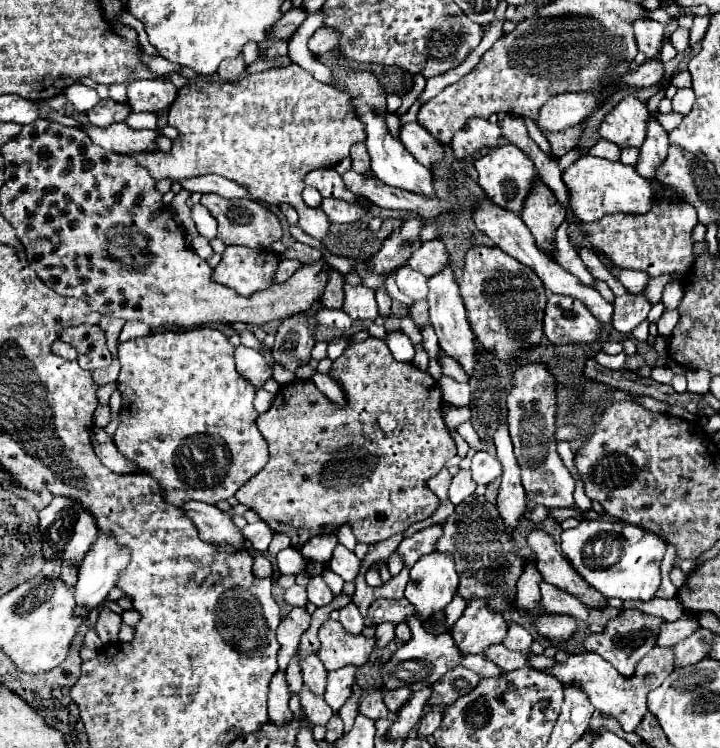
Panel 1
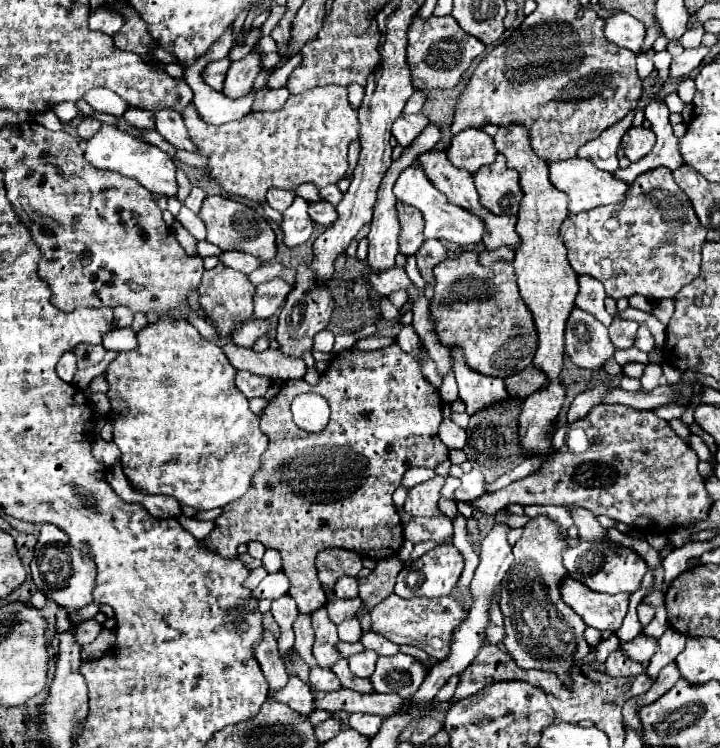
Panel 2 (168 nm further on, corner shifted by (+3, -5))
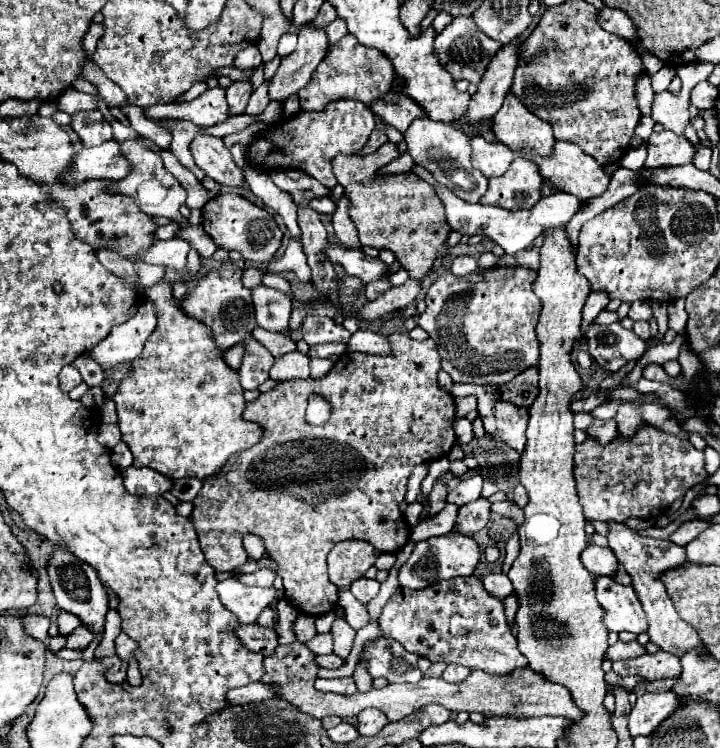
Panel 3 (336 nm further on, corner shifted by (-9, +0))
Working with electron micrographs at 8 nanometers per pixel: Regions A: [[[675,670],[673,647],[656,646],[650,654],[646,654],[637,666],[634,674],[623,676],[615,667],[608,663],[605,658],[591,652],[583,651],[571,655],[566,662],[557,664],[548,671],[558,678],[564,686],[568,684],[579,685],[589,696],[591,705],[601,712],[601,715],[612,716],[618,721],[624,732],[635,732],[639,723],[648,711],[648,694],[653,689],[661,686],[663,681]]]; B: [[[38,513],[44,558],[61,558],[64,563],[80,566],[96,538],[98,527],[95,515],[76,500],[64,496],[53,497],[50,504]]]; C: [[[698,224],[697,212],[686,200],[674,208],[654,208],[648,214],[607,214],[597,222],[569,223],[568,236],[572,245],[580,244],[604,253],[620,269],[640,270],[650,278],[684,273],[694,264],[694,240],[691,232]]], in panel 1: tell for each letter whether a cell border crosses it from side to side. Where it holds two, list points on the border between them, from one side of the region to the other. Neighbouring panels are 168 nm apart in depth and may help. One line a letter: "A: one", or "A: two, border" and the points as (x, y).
A: one
B: one
C: one

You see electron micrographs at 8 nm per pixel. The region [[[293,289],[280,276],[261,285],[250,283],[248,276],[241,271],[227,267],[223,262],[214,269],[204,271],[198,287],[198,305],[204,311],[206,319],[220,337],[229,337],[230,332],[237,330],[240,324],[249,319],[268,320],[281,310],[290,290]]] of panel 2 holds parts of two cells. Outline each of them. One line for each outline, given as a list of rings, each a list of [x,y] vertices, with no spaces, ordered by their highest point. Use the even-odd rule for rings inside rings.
[[[223,262],[214,269],[204,271],[198,291],[198,305],[204,311],[206,319],[220,337],[229,337],[230,332],[237,330],[240,324],[248,322],[252,315],[253,291],[255,285],[241,271],[227,267]]]
[[[280,276],[261,285],[253,291],[253,312],[250,319],[268,320],[281,310],[290,290],[293,289]]]

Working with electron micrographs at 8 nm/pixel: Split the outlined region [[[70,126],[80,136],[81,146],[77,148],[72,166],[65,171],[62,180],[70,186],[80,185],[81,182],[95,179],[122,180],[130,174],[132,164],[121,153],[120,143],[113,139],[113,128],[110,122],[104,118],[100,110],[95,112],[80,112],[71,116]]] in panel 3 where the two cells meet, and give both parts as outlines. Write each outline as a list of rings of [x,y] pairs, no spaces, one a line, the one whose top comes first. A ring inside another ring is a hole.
[[[100,110],[80,112],[71,116],[70,126],[80,136],[82,146],[99,146],[113,140],[113,128]]]
[[[118,140],[106,141],[99,146],[79,146],[72,166],[62,180],[70,186],[95,179],[122,180],[130,174],[132,164],[121,153]]]

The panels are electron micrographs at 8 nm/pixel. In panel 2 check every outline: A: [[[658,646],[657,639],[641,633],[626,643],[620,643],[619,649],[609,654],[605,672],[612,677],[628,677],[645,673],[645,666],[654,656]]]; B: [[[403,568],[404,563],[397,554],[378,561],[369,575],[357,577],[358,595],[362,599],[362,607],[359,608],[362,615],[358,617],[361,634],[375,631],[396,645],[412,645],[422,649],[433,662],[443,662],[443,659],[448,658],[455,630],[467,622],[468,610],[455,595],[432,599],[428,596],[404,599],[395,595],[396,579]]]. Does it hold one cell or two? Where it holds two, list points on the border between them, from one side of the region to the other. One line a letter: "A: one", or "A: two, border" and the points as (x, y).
A: two, border (619, 649), (632, 660), (645, 665)
B: two, border (392, 591), (370, 612), (371, 629)

